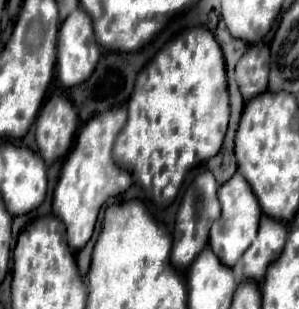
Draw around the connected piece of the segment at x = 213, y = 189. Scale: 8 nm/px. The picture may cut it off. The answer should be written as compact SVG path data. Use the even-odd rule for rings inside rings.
M203 170L191 186L185 190L185 196L179 204L175 216L175 230L173 230L173 250L171 250L171 264L177 270L185 270L191 266L195 256L203 250L209 240L211 222L219 216L219 200L217 200L217 180L211 170Z

